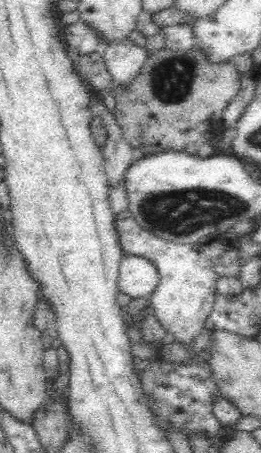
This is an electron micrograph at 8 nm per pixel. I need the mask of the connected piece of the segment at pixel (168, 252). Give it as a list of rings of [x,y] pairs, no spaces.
[[[128,210],[115,217],[115,228],[123,255],[142,256],[158,270],[158,285],[148,297],[158,324],[169,333],[169,340],[177,339],[176,342],[182,345],[192,345],[207,324],[214,297],[218,295],[214,286],[218,273],[212,268],[212,259],[227,250],[220,242],[219,234],[217,237],[212,236],[184,245],[170,243],[138,226],[132,216],[128,215]]]

